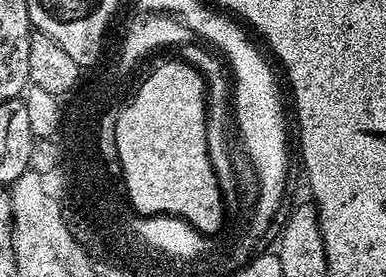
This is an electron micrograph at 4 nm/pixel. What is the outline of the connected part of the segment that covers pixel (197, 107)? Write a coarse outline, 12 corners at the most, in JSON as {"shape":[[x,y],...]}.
{"shape":[[163,61],[120,122],[140,215],[219,223],[197,66]]}

